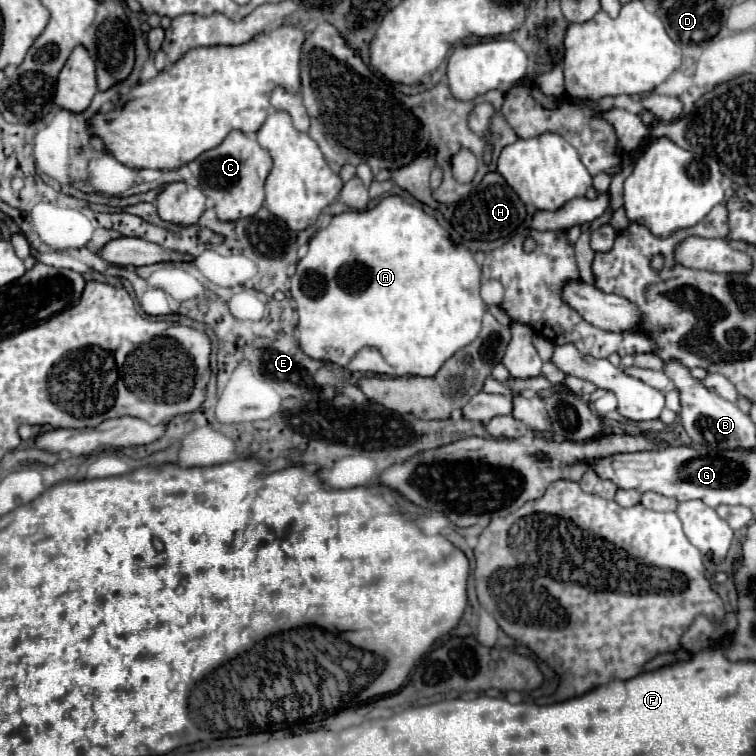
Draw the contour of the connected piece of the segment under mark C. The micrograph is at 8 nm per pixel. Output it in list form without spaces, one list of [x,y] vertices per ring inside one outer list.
[[[232,130],[220,146],[188,162],[188,168],[192,176],[198,180],[202,192],[214,200],[218,218],[228,222],[228,220],[240,220],[240,218],[254,216],[262,208],[264,182],[266,182],[266,176],[270,174],[272,158],[264,148],[260,148],[256,138],[244,132]]]

